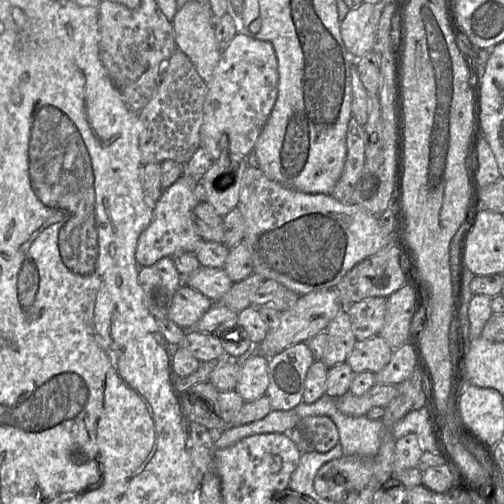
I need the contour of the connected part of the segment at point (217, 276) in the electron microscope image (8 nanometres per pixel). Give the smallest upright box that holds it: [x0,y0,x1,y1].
[183,266,233,302]

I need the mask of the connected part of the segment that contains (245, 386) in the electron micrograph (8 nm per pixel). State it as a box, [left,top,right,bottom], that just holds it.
[235,353,269,401]

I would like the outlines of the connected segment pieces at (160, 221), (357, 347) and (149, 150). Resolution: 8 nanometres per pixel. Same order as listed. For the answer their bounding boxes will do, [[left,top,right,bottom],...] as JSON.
[[135,176,205,266],[346,336,394,373],[139,48,207,165]]

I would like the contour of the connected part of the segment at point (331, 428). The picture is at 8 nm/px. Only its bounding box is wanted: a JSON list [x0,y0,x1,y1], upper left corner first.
[298,416,339,452]

